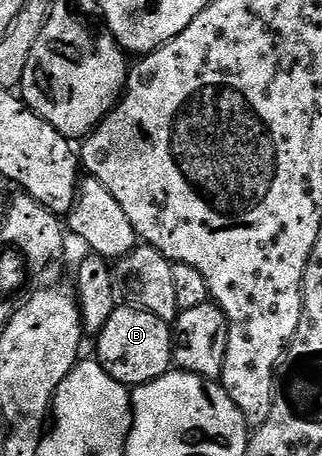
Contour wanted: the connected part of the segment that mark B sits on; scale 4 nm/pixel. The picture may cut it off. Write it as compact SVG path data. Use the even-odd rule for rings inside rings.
M136 305L117 306L107 325L103 325L100 335L96 336L95 343L95 358L103 370L130 389L163 377L174 366L173 333L170 324L155 317L155 313Z

